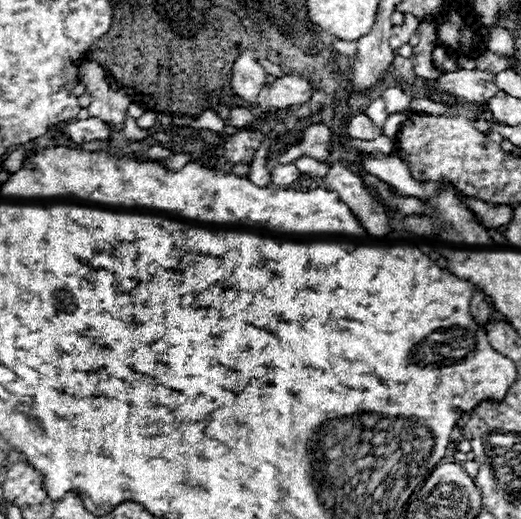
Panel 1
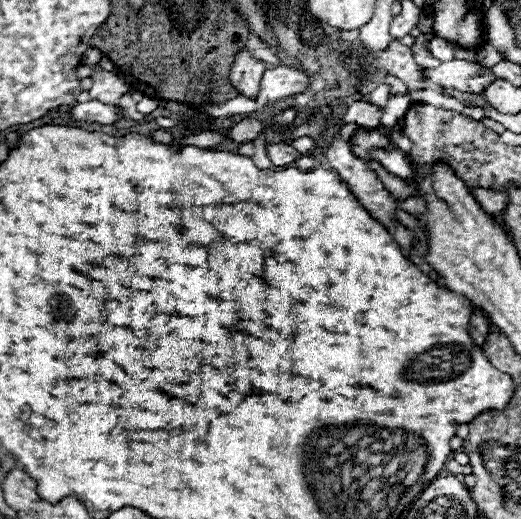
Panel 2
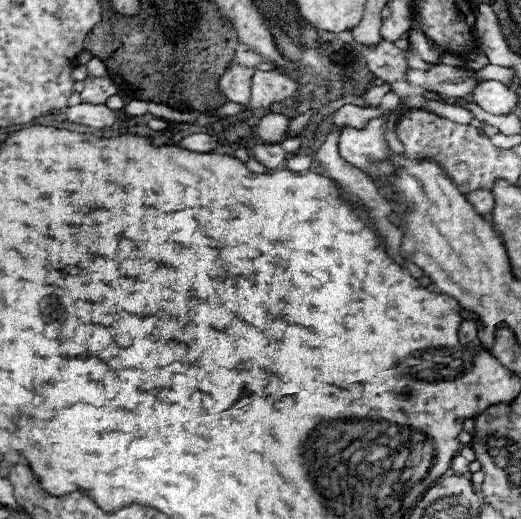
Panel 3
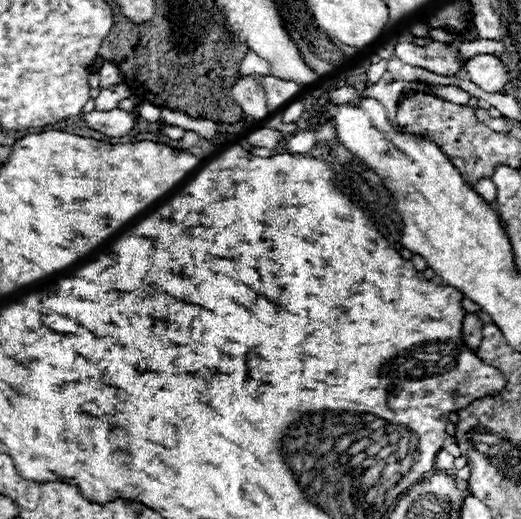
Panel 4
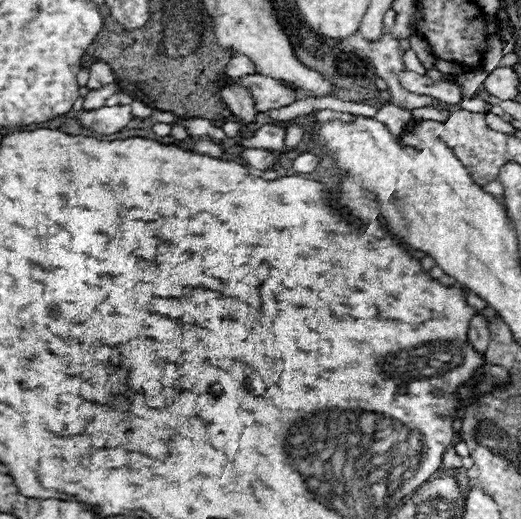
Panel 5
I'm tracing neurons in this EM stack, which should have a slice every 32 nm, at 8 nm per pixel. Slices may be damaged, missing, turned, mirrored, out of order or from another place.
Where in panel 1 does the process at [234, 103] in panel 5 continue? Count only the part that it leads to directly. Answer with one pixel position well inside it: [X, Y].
[248, 80]

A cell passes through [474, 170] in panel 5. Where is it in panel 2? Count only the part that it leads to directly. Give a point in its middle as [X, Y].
[474, 153]

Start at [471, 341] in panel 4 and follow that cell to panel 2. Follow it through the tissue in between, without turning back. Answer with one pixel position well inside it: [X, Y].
[479, 327]

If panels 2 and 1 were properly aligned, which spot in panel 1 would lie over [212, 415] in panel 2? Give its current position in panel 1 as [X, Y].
[212, 407]

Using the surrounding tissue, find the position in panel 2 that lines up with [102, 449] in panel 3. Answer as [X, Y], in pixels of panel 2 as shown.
[93, 452]

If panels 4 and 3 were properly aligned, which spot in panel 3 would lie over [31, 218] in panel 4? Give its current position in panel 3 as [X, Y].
[15, 210]

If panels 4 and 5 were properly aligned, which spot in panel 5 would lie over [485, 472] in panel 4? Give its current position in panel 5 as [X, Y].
[494, 470]

